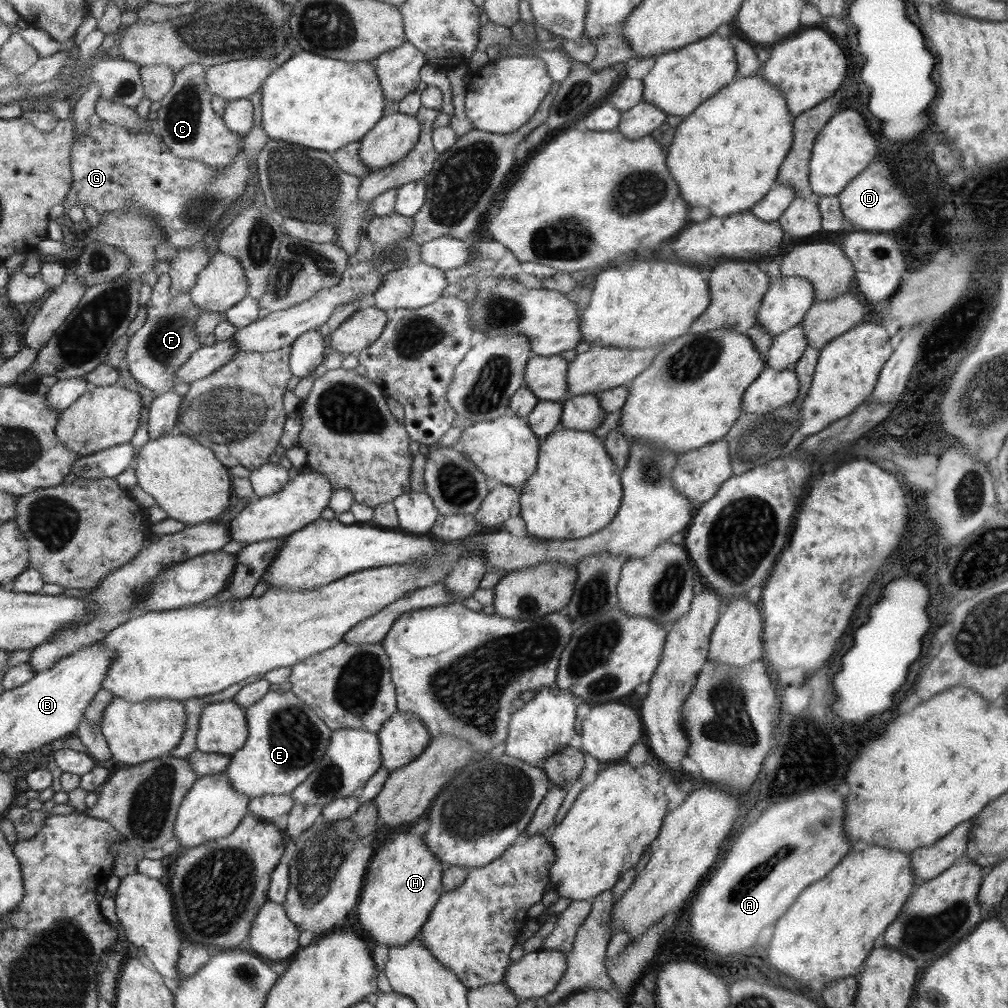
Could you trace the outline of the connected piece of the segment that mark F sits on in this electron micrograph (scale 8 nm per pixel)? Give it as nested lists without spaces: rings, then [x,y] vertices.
[[[169,274],[160,275],[145,306],[147,308],[146,322],[127,341],[124,356],[127,369],[140,387],[156,394],[173,390],[172,388],[178,384],[175,372],[179,366],[183,365],[195,350],[202,347],[199,336],[195,332],[195,322],[204,310],[191,300],[189,290],[171,294],[171,287]]]

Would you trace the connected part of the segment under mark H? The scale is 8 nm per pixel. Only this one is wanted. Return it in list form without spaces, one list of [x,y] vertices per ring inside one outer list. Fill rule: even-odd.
[[[410,828],[405,833],[396,834],[394,838],[390,838],[372,855],[365,874],[361,898],[356,906],[358,927],[361,934],[370,941],[371,946],[376,941],[388,947],[404,946],[411,938],[419,936],[423,923],[427,922],[431,910],[444,893],[441,883],[444,868],[443,862],[428,850],[423,837],[410,833]]]

